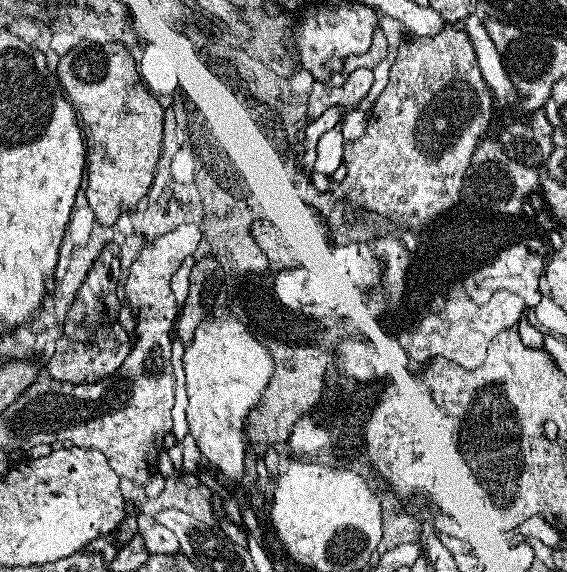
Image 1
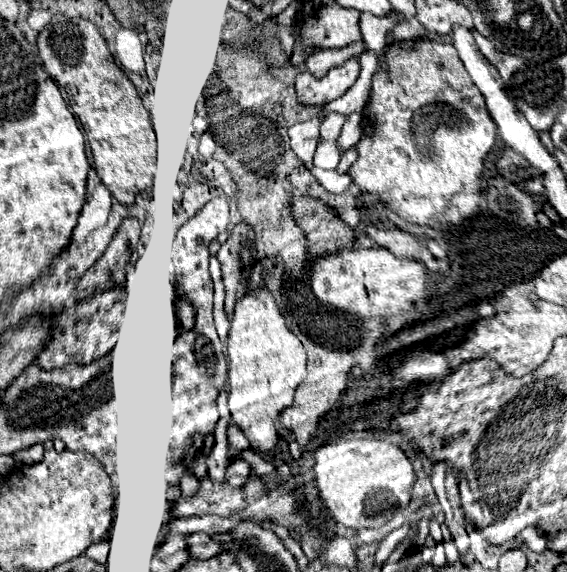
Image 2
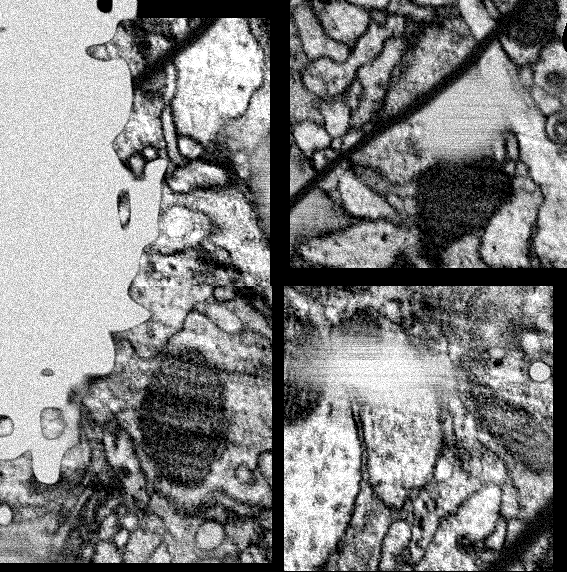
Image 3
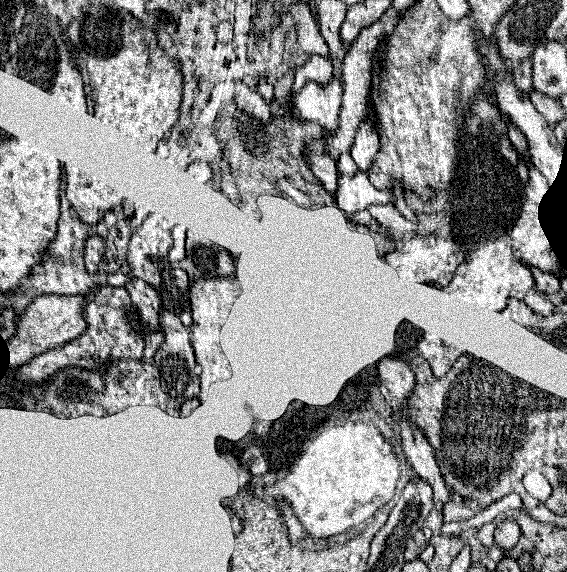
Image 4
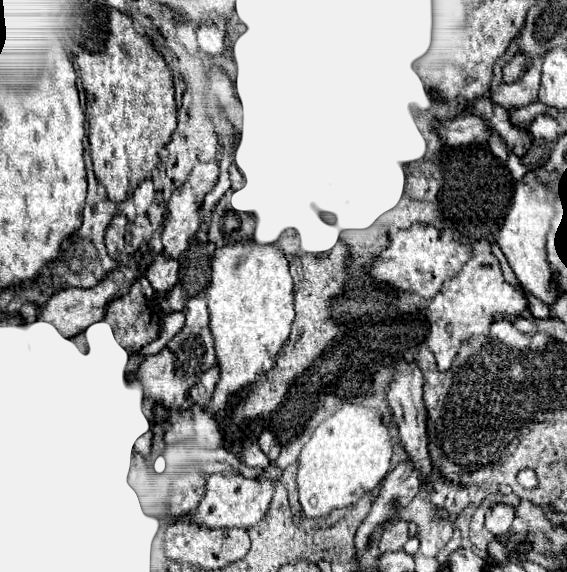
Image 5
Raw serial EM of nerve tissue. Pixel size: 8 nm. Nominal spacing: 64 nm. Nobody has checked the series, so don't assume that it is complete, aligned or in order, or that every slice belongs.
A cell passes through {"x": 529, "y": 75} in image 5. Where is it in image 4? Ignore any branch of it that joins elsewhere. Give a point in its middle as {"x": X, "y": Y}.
{"x": 523, "y": 75}

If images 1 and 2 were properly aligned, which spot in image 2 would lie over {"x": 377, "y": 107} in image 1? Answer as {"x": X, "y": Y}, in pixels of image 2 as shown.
{"x": 368, "y": 108}

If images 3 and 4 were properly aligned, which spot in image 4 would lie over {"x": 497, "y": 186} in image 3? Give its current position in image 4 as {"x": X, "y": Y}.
{"x": 518, "y": 204}

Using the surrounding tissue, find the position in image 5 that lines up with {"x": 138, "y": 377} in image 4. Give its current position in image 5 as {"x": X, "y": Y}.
{"x": 147, "y": 366}

